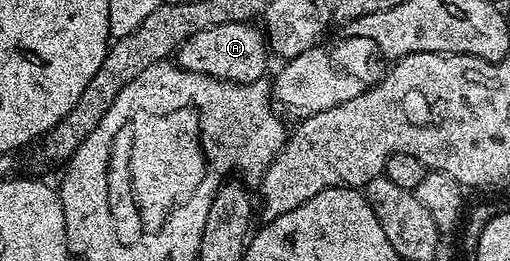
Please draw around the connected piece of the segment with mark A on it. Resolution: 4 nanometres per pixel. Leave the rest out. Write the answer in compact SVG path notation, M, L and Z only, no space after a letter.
M249 21L221 23L221 27L197 31L197 35L193 35L177 50L179 68L236 83L260 80L267 69L267 57L269 58L269 46L264 30L258 24Z

